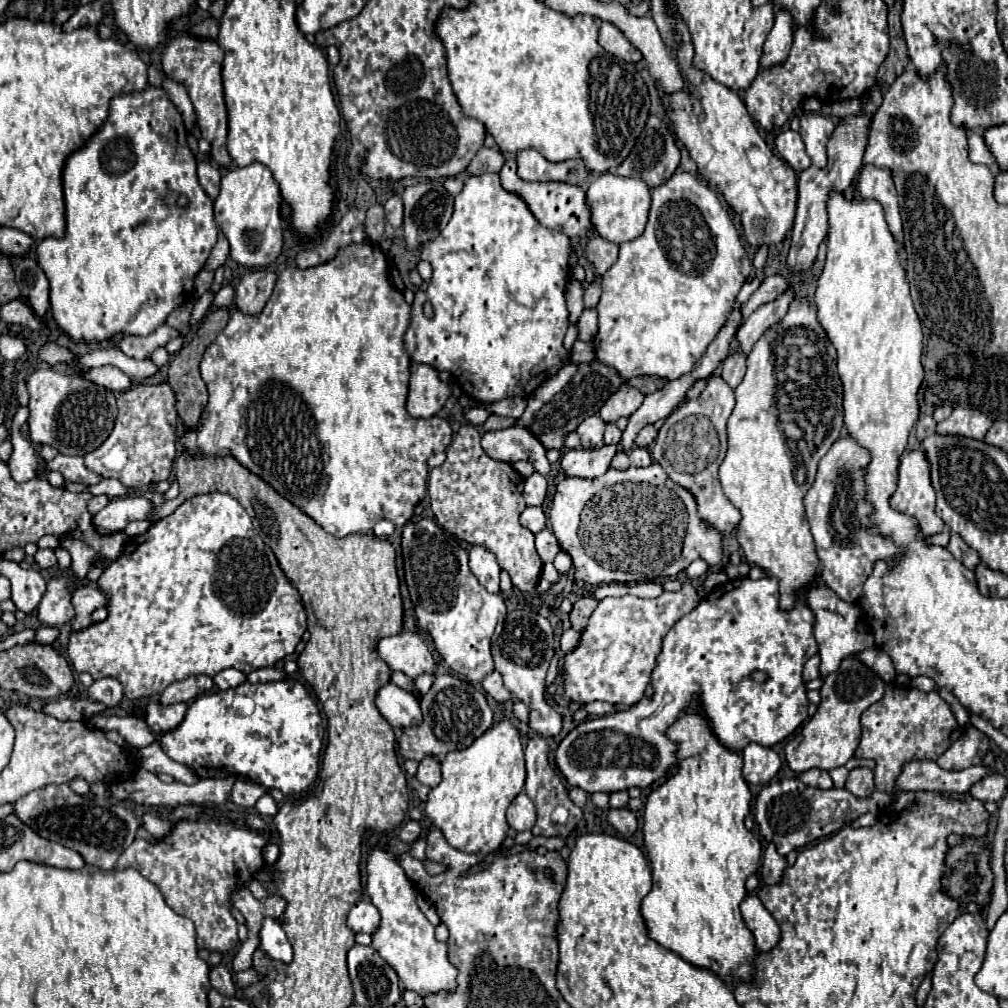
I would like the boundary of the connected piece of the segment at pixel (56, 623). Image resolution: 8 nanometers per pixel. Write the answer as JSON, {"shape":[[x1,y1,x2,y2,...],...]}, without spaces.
{"shape":[[59,573,47,581,47,593,39,605,39,621,49,627,61,627,75,617,75,609,71,605,73,595,73,577,67,573]]}

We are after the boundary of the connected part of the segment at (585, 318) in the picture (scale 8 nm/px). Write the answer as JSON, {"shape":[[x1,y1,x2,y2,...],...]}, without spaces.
{"shape":[[585,309,583,315,579,317,577,329,579,329,579,335,577,335,579,341,591,341,595,337,595,331,597,331,597,311,595,309]]}

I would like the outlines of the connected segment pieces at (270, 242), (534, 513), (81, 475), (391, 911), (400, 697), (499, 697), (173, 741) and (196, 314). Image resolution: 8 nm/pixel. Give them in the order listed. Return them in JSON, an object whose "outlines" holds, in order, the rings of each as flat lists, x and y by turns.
{"outlines":[[[251,163,241,169,231,169,223,179,221,179,221,191,215,199,215,223,221,229,221,233,227,237,231,245,231,259,243,267,259,269,269,263,273,263,281,249,283,249,283,225,281,225,281,191,279,185,275,183,271,171,261,165,261,163]],[[525,507,519,515,519,523,531,533,539,533,545,527,545,513,541,507]],[[57,455,51,461,45,461,45,467,51,471,59,471,65,481,77,481,85,485,97,485,103,481,101,475,89,471,83,463,83,457,69,457,69,455]],[[371,847,367,853,367,895,381,913,381,925,373,933,375,951,397,971,401,985,419,995,455,989,455,967,447,959,447,945,435,939,435,927,417,907,417,893,407,879,397,857,383,849]],[[391,681,377,691,375,705,391,727,411,727,423,721,417,697]],[[499,671,489,673,489,675,481,681,481,685,483,685,483,689,485,689,495,701,499,701,499,703,505,703,505,701,511,699,511,693,503,687,503,679,501,679,501,673,499,673]],[[269,681,266,683,241,683,239,687,233,687,233,689,227,689,227,691,207,691,203,695,199,695,187,709,187,715,185,719,175,727,175,729,169,729,169,731,163,731,157,735,157,743,165,745,163,753,167,757,171,757,173,761,181,763,181,765,187,765,195,771,195,775,199,779,225,779,225,777,245,777,257,785,263,785,267,789,279,789,283,795,295,795,295,793,301,793,301,791,307,791,315,781,317,781,317,773,319,773,319,753,321,753,321,747,323,747,323,719,321,719,321,713,319,713,319,707,315,703,315,699,311,697,311,693,305,689,303,683,299,681]],[[207,291,207,293,197,301,197,305,195,305,195,309,193,309,193,315,191,315,191,327,193,327,195,323,201,321,201,317,209,311,211,303,213,303,213,295]]]}

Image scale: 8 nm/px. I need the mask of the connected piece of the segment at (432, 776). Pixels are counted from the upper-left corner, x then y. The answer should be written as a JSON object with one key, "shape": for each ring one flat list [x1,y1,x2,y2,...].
{"shape":[[425,757,419,763,417,779,427,787,437,787,441,783,441,763,435,757]]}

